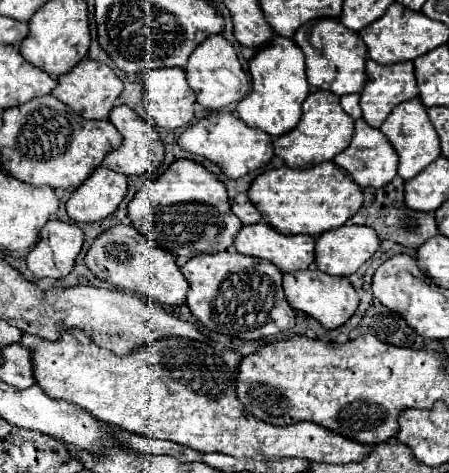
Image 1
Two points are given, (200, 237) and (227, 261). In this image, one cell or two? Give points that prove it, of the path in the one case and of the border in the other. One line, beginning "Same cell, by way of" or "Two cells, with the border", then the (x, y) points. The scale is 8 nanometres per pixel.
Two cells, with the border (179, 268), (182, 268), (190, 258), (195, 258), (200, 254), (222, 253), (233, 249)

